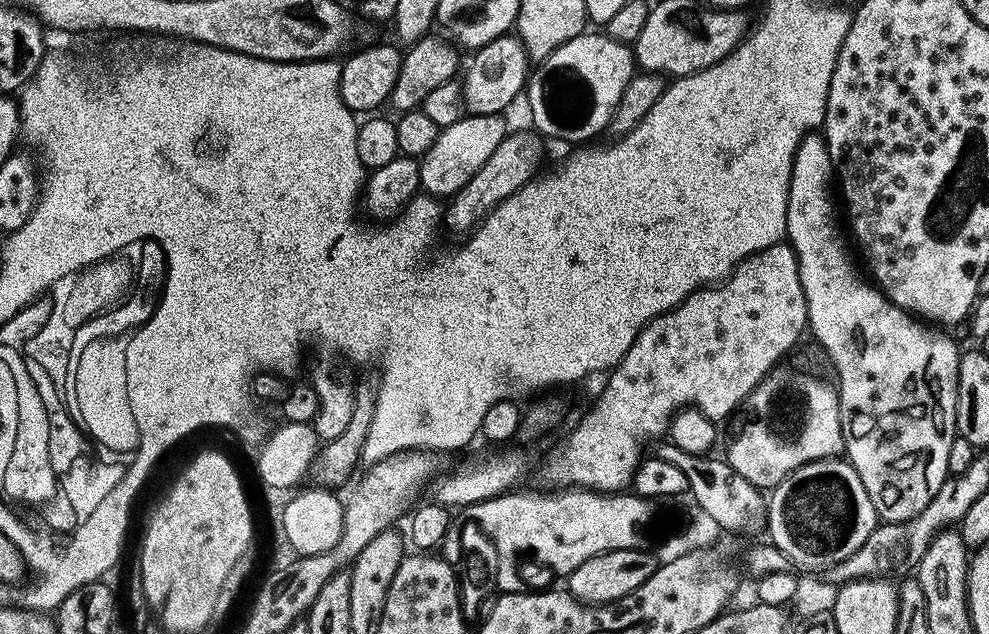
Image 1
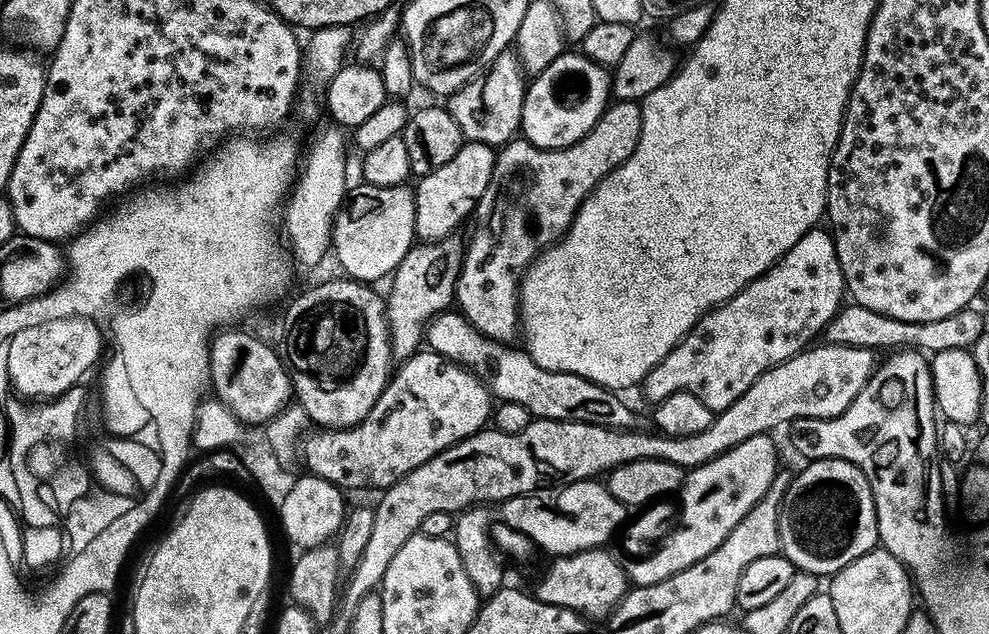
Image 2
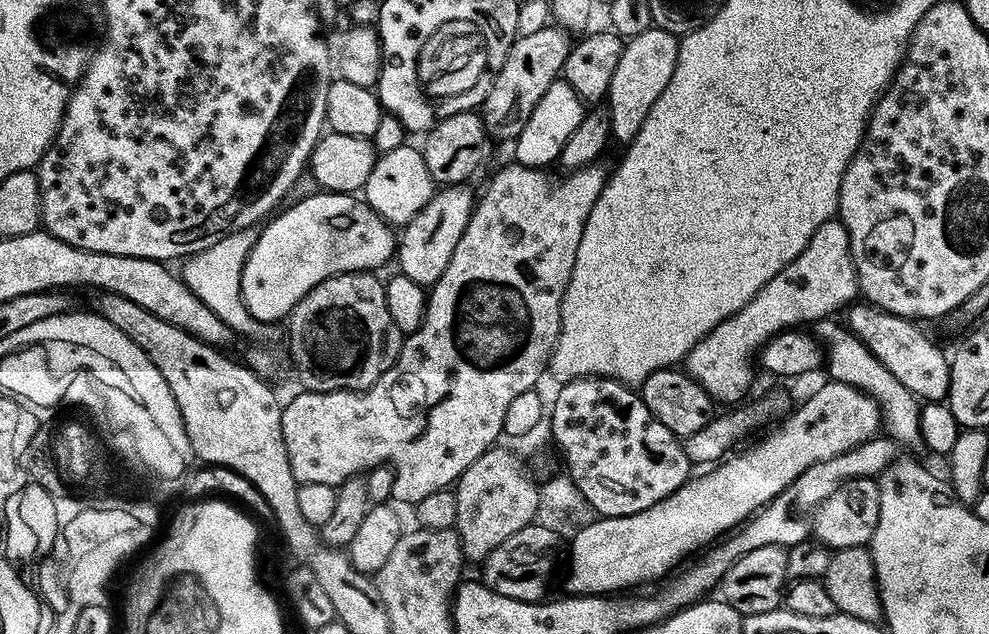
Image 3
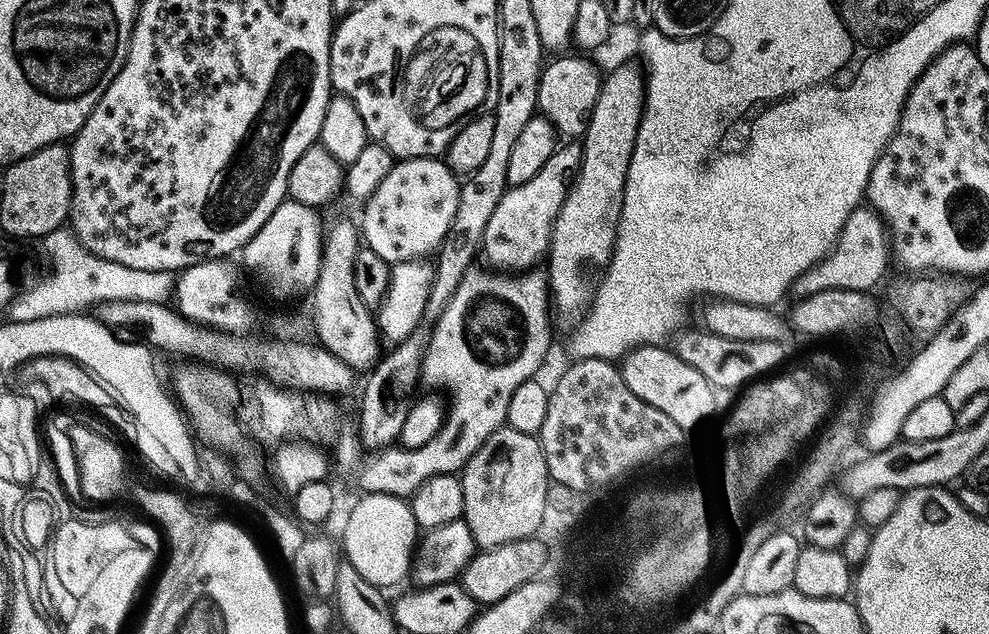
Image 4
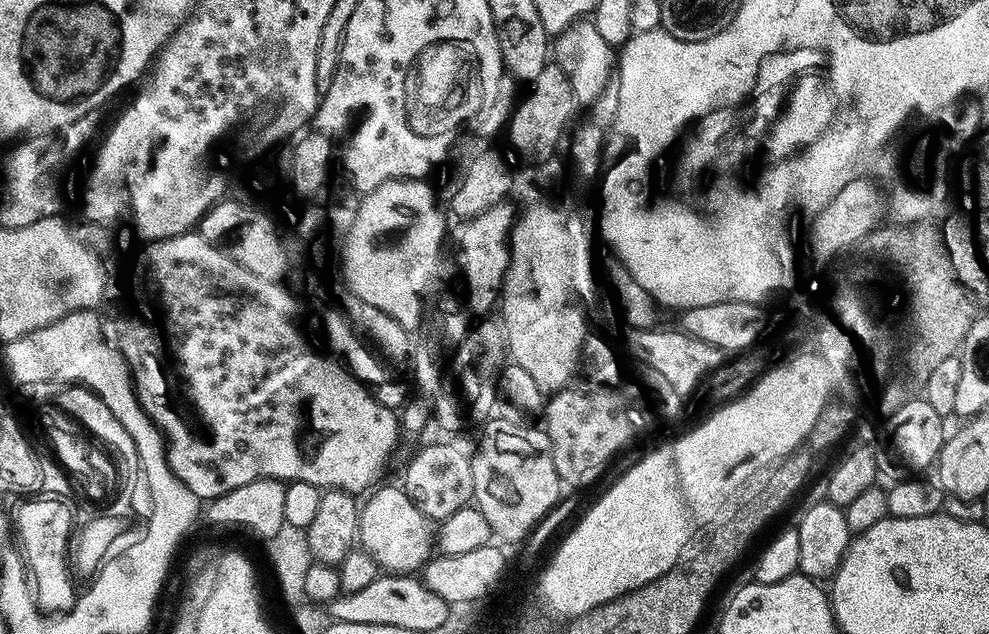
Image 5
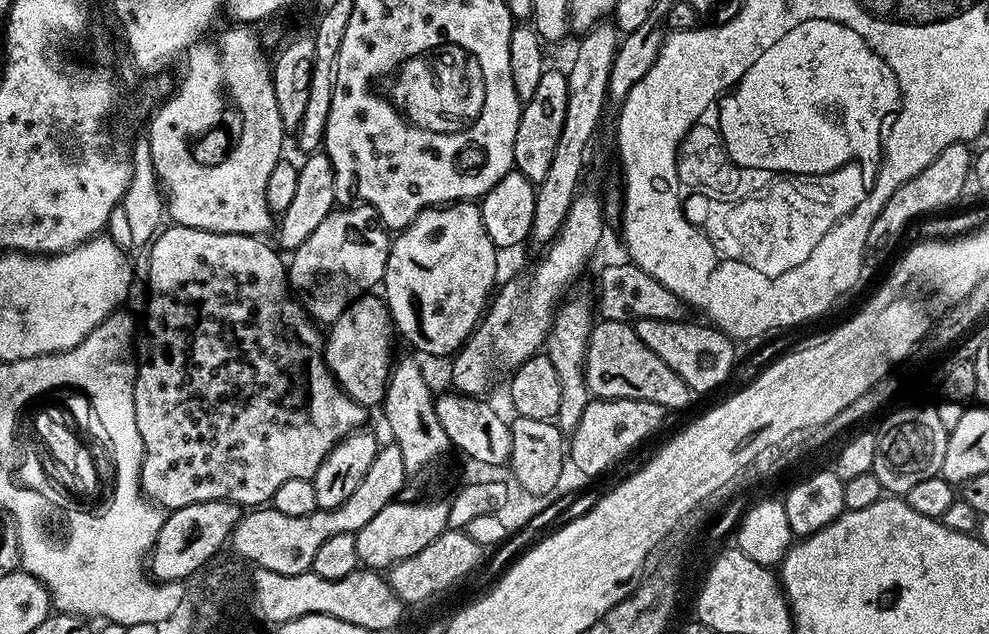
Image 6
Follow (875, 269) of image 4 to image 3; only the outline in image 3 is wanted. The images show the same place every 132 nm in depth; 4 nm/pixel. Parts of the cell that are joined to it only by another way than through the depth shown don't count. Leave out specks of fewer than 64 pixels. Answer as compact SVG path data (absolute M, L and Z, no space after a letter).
M833 218L831 220L827 220L825 224L822 226L818 226L818 230L815 234L810 238L810 242L806 247L804 247L798 255L792 259L791 262L782 269L780 273L777 274L774 278L770 278L770 282L766 282L766 286L760 289L760 293L755 296L755 298L746 305L743 310L740 312L736 312L732 316L728 316L721 322L716 325L712 331L706 333L704 337L700 339L700 341L693 346L692 349L687 354L686 357L686 372L688 376L690 376L696 383L700 384L701 387L708 392L708 395L712 397L713 401L719 402L720 400L724 404L728 404L731 400L736 400L740 395L743 394L744 391L747 390L748 387L752 384L752 364L754 368L754 357L759 353L760 349L764 347L765 344L768 343L769 340L772 339L773 336L778 332L783 332L785 330L791 329L792 327L798 326L802 320L806 320L806 322L813 322L816 320L822 320L826 317L829 317L832 313L830 313L836 306L840 305L842 302L848 300L847 302L852 302L857 299L858 296L858 285L856 283L856 273L852 266L852 251L850 250L850 238L848 237L848 228L839 218Z

